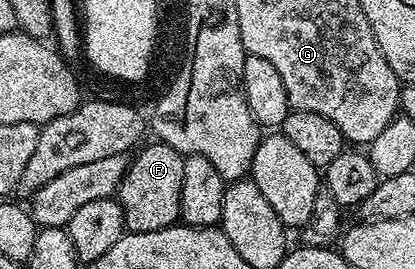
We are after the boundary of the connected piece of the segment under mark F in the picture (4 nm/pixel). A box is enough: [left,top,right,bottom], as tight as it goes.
[119,140,186,234]

